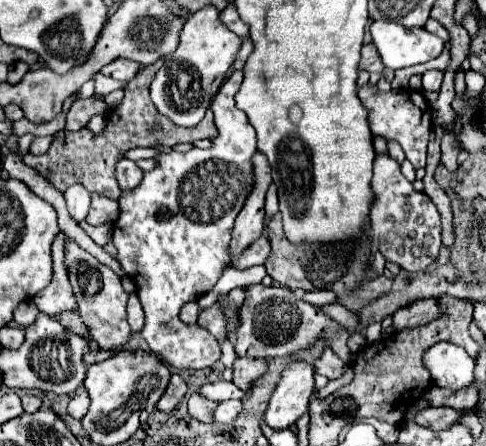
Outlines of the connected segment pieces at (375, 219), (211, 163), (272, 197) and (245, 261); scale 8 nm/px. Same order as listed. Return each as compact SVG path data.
M390 155L376 157L372 187L378 201L370 211L370 237L374 247L386 257L386 261L406 271L424 271L436 261L442 247L440 213L434 201L426 193L414 189Z
M232 71L232 75L224 81L220 91L212 99L210 109L214 113L218 135L212 139L210 149L190 149L188 153L172 151L160 154L154 159L156 167L144 173L142 183L134 191L122 193L122 197L118 199L120 217L116 221L116 227L122 235L114 235L114 245L118 249L116 259L120 261L122 269L134 279L136 293L146 313L146 325L140 331L140 335L146 339L146 343L154 353L162 355L172 367L178 369L204 369L220 359L220 345L216 337L210 335L206 329L182 323L178 319L178 313L184 303L198 301L216 285L220 271L228 261L228 243L234 219L242 209L246 195L250 195L254 187L252 155L256 153L256 131L248 123L246 115L236 107L234 95L240 89L240 83L242 83L242 71Z
M272 183L266 193L266 217L270 219L274 213L278 213L278 197L276 197L276 187Z
M260 237L256 243L252 243L240 257L238 257L238 267L252 267L252 265L264 265L266 259L270 257L270 243L266 237Z

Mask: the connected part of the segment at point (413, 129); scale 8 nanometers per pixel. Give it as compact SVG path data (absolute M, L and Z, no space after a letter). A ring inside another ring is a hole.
M366 83L358 89L358 97L362 99L364 107L370 111L370 127L372 133L378 137L384 137L386 141L396 141L406 153L406 159L416 167L426 165L426 139L430 139L432 133L432 115L430 105L418 91L378 91L376 85Z

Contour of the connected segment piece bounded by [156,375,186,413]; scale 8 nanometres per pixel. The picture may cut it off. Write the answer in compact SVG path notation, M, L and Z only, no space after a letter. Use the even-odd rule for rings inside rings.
M172 375L170 383L168 383L168 389L160 397L160 401L156 403L156 409L162 411L162 413L170 413L184 399L184 395L186 395L186 383L182 381L182 377Z

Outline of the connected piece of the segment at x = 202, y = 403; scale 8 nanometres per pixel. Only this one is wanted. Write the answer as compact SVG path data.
M194 393L188 400L188 413L200 422L211 424L213 423L213 412L217 405L216 401L208 401L200 393Z

